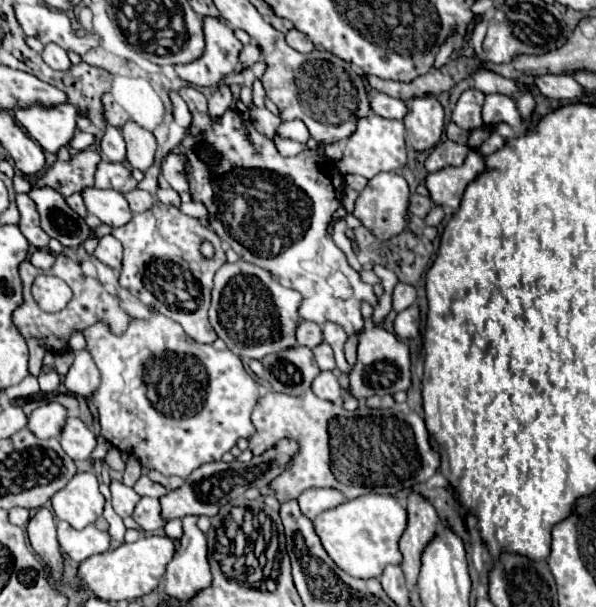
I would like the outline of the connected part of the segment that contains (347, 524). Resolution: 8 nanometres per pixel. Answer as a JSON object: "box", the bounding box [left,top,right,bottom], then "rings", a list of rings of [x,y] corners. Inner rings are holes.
{"box":[313,493,407,577],"rings":[[[369,493],[351,499],[335,509],[323,511],[313,523],[329,557],[351,577],[381,577],[385,565],[399,565],[403,559],[399,553],[399,539],[407,527],[407,511],[391,495]]]}

